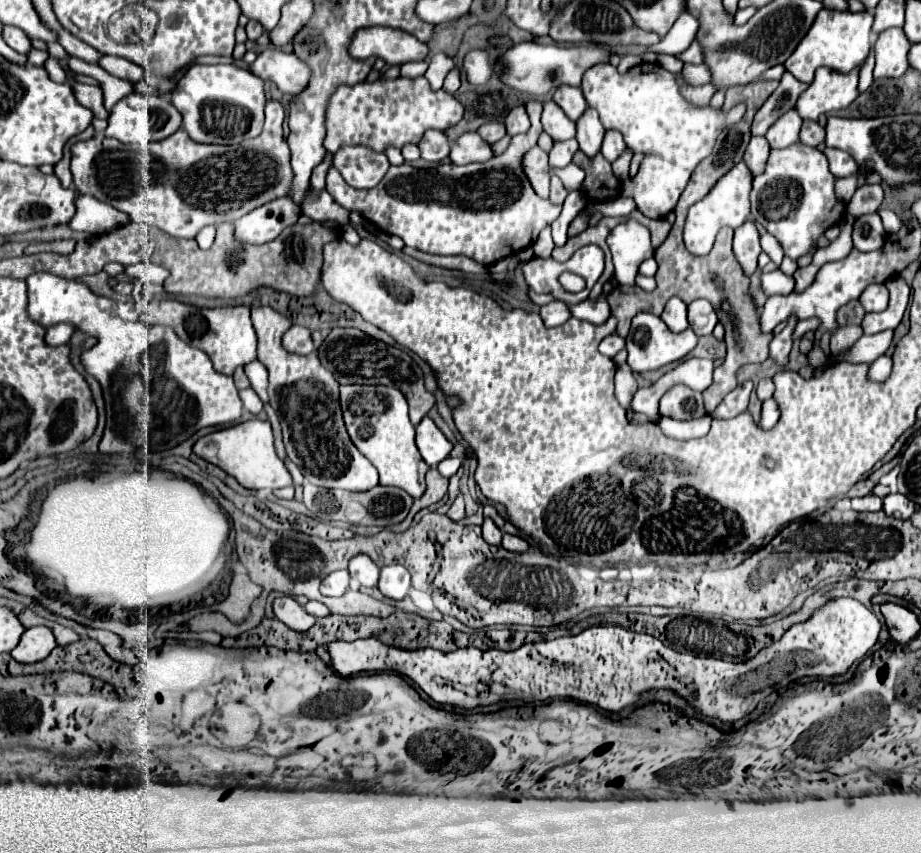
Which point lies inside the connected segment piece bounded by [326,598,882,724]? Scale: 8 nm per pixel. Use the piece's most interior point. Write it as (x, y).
(608, 666)

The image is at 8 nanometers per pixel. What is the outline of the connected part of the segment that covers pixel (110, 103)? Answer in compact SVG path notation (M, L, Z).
M70 58L68 66L78 74L86 74L86 76L92 76L98 80L98 84L104 92L106 112L112 112L114 104L134 90L134 84L130 84L128 80L118 80L118 76L110 76L110 72L106 72L98 64L88 64L88 62L82 62L78 58Z

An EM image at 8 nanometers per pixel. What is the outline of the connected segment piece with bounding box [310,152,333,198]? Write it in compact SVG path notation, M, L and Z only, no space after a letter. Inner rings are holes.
M327 152L324 162L318 164L318 166L314 168L314 172L312 172L312 180L310 180L310 184L312 184L312 196L314 196L314 198L318 198L320 192L326 188L326 172L330 170L330 166L332 165L333 154Z

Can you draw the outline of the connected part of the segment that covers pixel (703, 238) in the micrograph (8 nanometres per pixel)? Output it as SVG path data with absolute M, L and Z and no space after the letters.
M739 162L716 182L716 186L706 194L706 198L702 202L694 204L689 209L684 225L683 239L686 248L692 254L706 256L716 240L716 234L724 226L738 228L748 220L748 216L750 216L750 184L752 184L752 172L746 168L744 162Z

